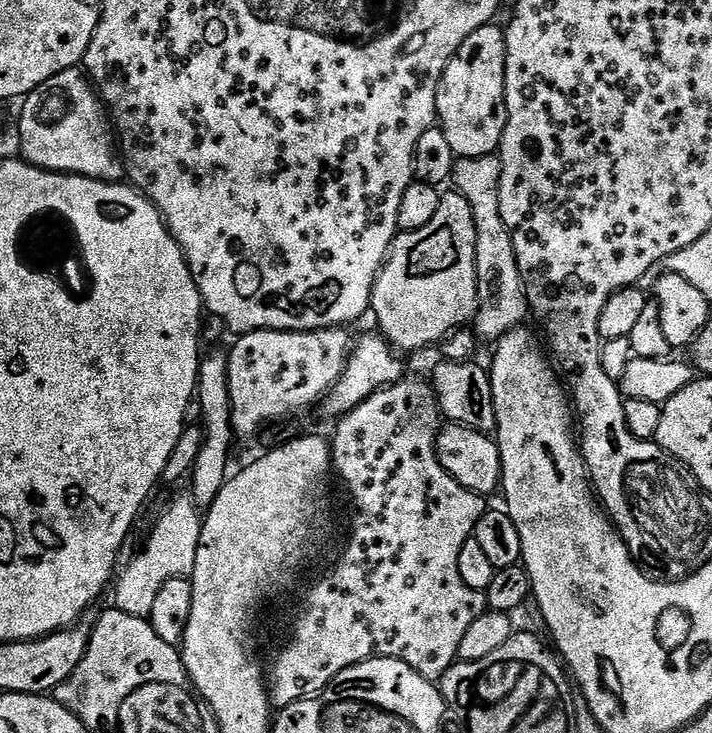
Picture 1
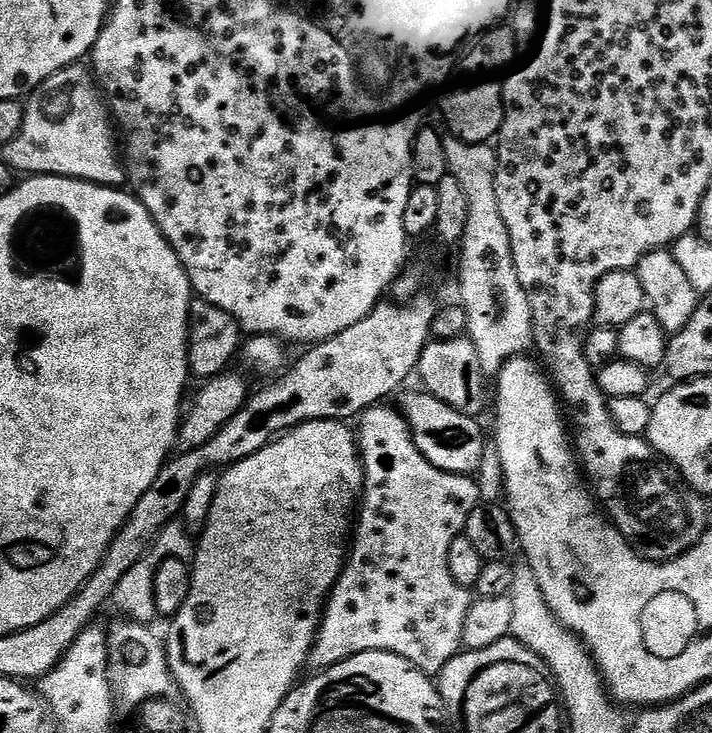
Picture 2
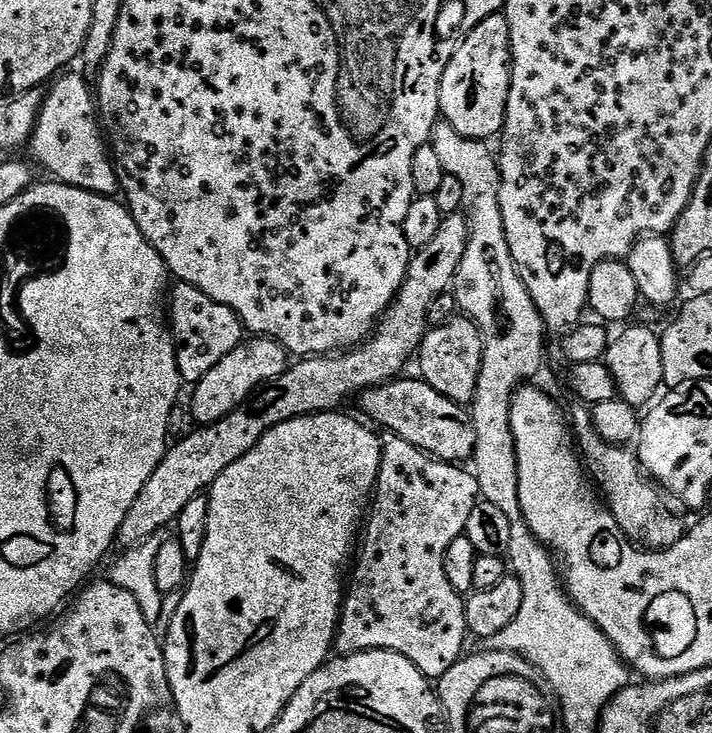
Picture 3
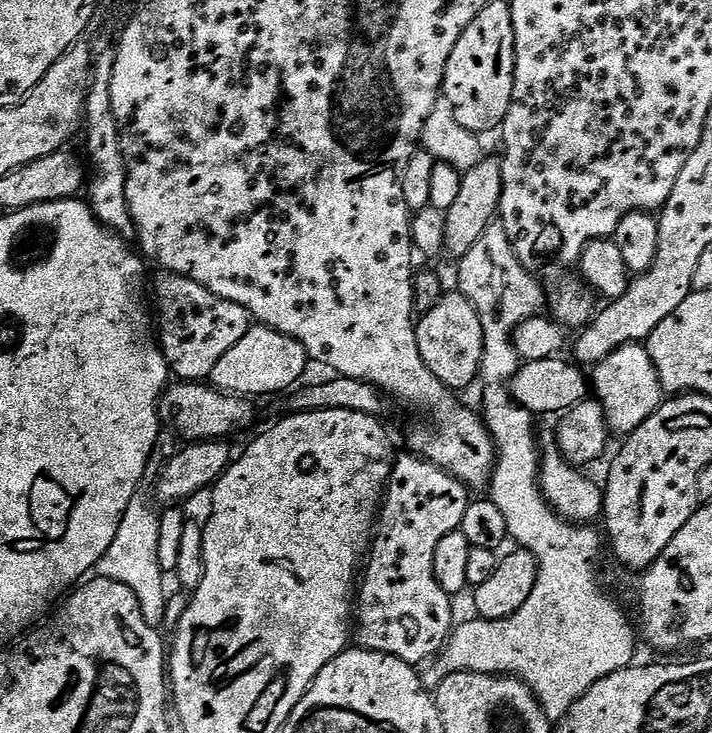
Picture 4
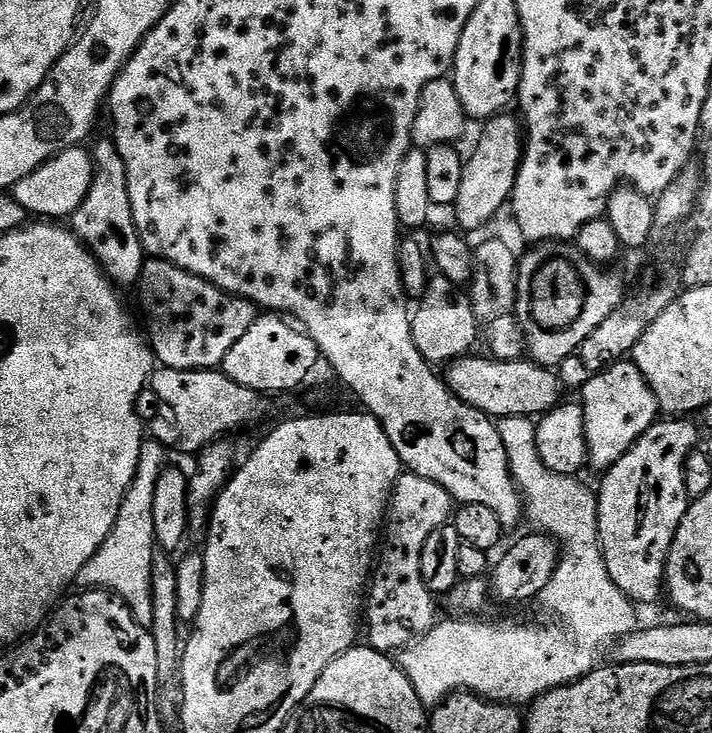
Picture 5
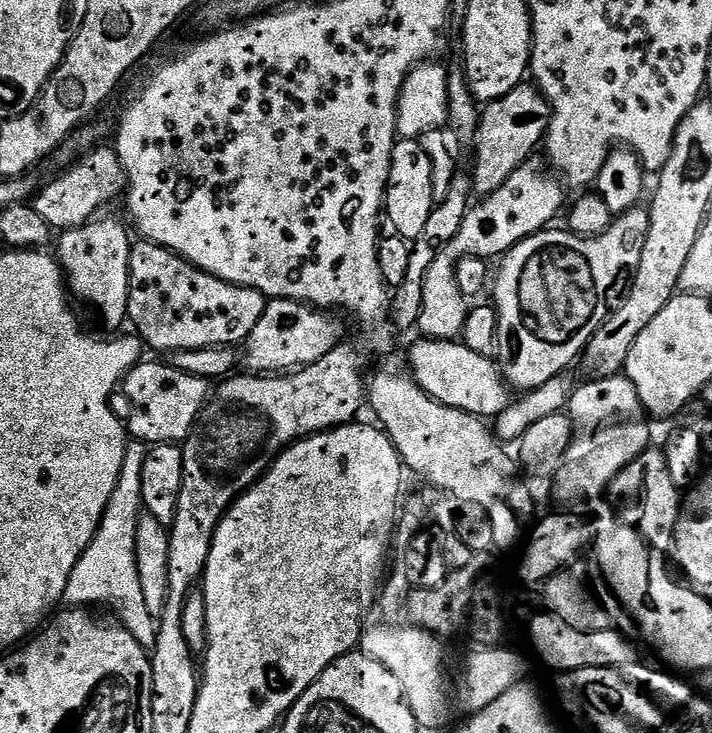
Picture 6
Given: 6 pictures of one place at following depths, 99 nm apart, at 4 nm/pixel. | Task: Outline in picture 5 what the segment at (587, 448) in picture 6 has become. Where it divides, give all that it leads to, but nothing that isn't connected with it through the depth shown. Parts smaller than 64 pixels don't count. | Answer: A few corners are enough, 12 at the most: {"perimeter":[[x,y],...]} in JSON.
{"perimeter":[[638,366],[579,393],[588,464],[611,468],[658,420]]}

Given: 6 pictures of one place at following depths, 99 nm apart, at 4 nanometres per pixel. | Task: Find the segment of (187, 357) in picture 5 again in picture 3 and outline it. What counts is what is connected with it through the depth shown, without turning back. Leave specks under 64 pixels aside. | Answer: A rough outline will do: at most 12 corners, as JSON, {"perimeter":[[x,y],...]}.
{"perimeter":[[192,284],[170,292],[181,381],[195,386],[246,329]]}

